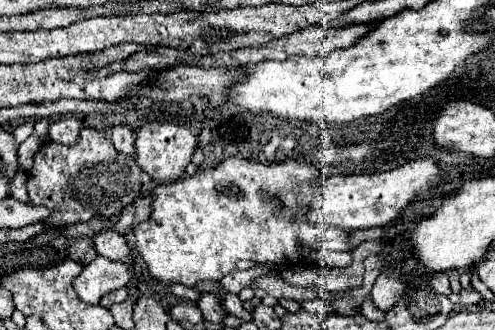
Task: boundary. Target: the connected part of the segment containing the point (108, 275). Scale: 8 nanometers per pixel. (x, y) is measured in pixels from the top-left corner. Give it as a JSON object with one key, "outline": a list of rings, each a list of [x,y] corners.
{"outline":[[[98,256],[90,264],[86,264],[82,274],[74,280],[74,290],[84,302],[98,304],[104,294],[124,288],[126,282],[132,278],[132,272],[132,262],[112,262]]]}

